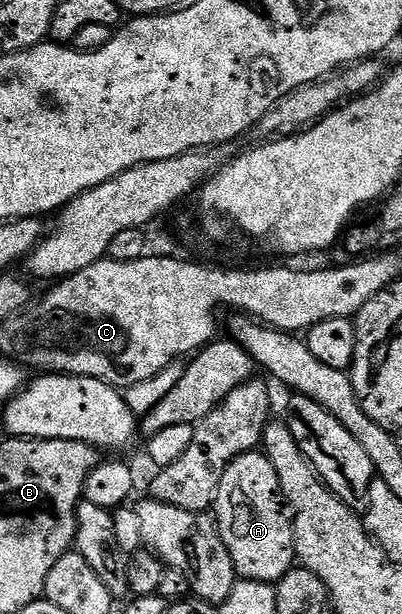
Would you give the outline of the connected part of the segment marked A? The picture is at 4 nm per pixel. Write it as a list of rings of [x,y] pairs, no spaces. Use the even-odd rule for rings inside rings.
[[[265,451],[246,452],[224,470],[212,516],[224,546],[228,546],[234,571],[241,579],[274,586],[295,567],[294,518],[282,495],[280,478],[276,478],[276,470]]]

